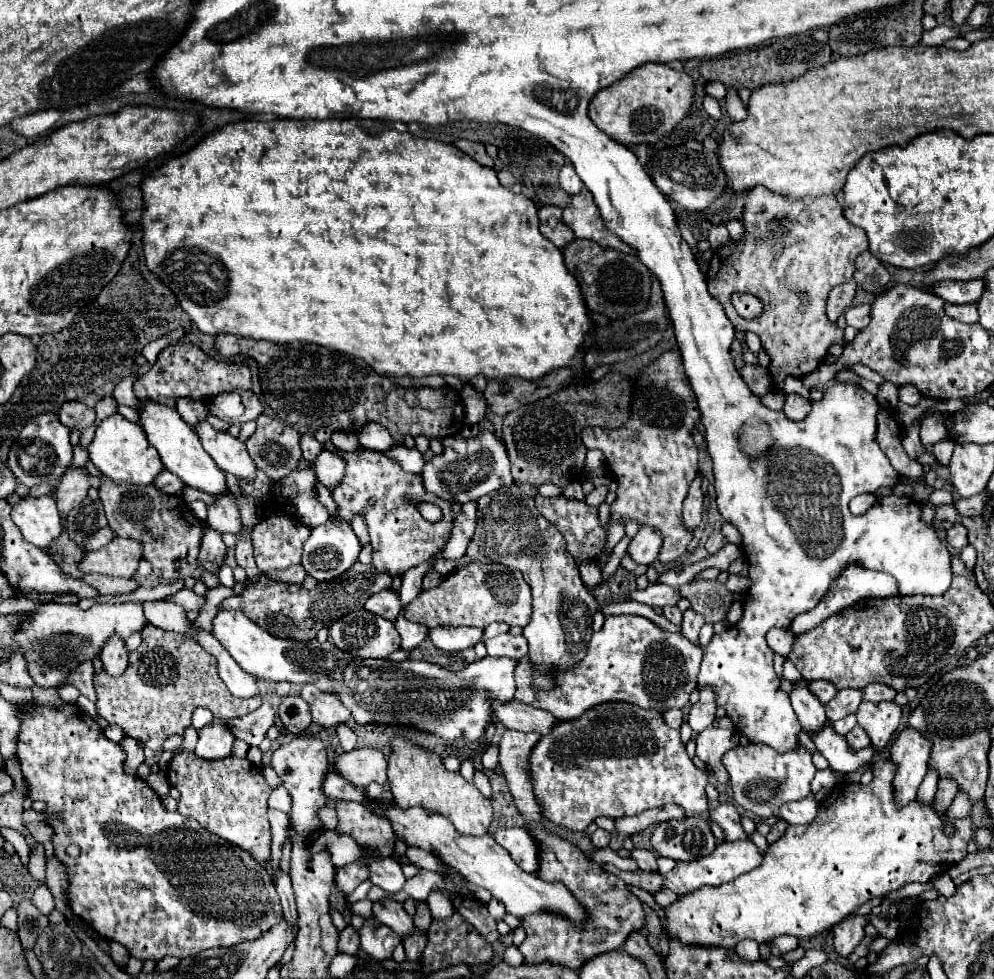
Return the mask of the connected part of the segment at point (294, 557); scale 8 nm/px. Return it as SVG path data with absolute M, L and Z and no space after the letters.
M262 517L260 523L252 531L252 545L254 545L254 559L260 571L266 569L284 569L290 565L300 563L302 547L311 534L311 529L292 517Z

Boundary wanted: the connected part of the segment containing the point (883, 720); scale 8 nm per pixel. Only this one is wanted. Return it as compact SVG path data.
M862 701L856 711L856 717L858 717L858 725L870 737L872 747L876 751L882 751L890 741L892 733L898 729L902 709L894 701L882 701L882 703Z

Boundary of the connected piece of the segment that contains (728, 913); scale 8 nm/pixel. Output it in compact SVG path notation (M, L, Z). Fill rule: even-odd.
M878 761L874 763L874 779L870 785L840 785L840 787L834 787L828 795L828 799L824 799L824 805L820 807L818 811L818 817L810 823L810 825L788 825L788 829L784 831L784 835L772 843L768 847L768 851L764 853L764 861L760 867L752 869L750 873L744 873L740 875L740 879L734 879L732 883L724 883L720 887L700 887L684 897L678 897L676 903L664 907L664 921L662 921L662 935L672 941L672 939L678 939L684 947L726 947L726 949L734 949L740 941L744 939L752 939L756 943L770 943L772 939L780 937L780 935L794 935L798 939L812 939L812 937L818 937L822 935L824 931L832 929L836 923L840 923L844 917L848 917L854 909L858 909L860 905L864 905L868 899L872 897L878 897L878 895L888 895L890 891L896 891L898 887L902 887L904 883L910 883L910 881L918 881L918 883L928 883L934 875L940 875L944 871L948 871L954 863L962 861L966 857L966 845L974 833L972 829L972 821L970 819L956 819L954 821L954 827L956 827L956 833L952 837L946 837L942 833L942 821L944 817L938 815L930 805L920 805L918 801L912 801L908 803L906 807L896 809L894 805L894 797L892 797L892 775L894 773L894 765L890 761Z

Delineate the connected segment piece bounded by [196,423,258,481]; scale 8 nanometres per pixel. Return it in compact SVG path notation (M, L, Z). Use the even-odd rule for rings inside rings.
M210 423L198 425L196 433L200 435L202 447L210 453L210 457L218 463L222 471L232 473L240 481L254 481L258 467L256 463L252 463L244 441L232 437L230 433L216 431Z

